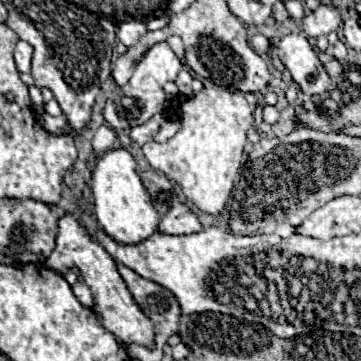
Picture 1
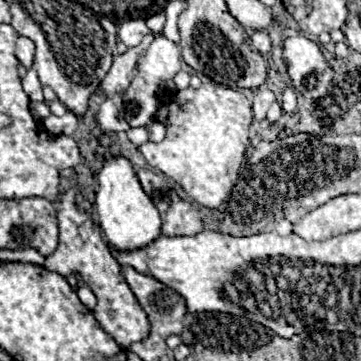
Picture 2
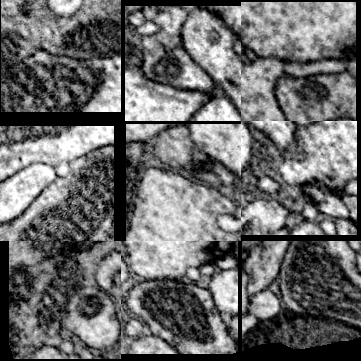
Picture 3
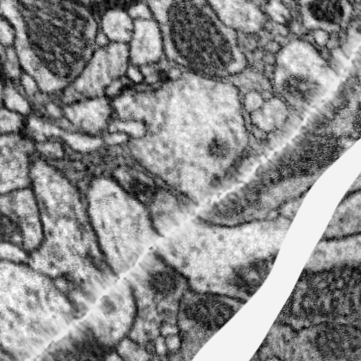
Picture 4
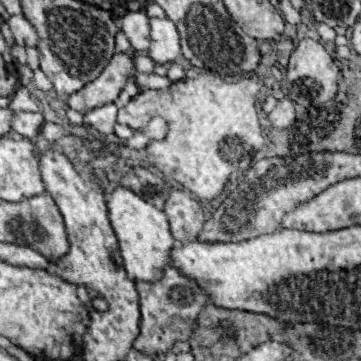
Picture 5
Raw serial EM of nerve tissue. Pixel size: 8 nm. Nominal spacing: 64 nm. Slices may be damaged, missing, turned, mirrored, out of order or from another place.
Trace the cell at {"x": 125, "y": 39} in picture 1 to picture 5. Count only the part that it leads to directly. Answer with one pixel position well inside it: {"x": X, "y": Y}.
{"x": 136, "y": 25}

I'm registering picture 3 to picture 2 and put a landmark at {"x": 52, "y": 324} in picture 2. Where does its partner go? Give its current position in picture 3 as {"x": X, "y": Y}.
{"x": 262, "y": 10}

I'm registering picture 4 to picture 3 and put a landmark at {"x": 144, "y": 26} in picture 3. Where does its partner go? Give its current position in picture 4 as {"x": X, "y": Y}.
{"x": 168, "y": 331}

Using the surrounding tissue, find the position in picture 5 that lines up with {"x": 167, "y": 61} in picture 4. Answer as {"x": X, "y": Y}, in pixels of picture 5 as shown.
{"x": 184, "y": 66}

